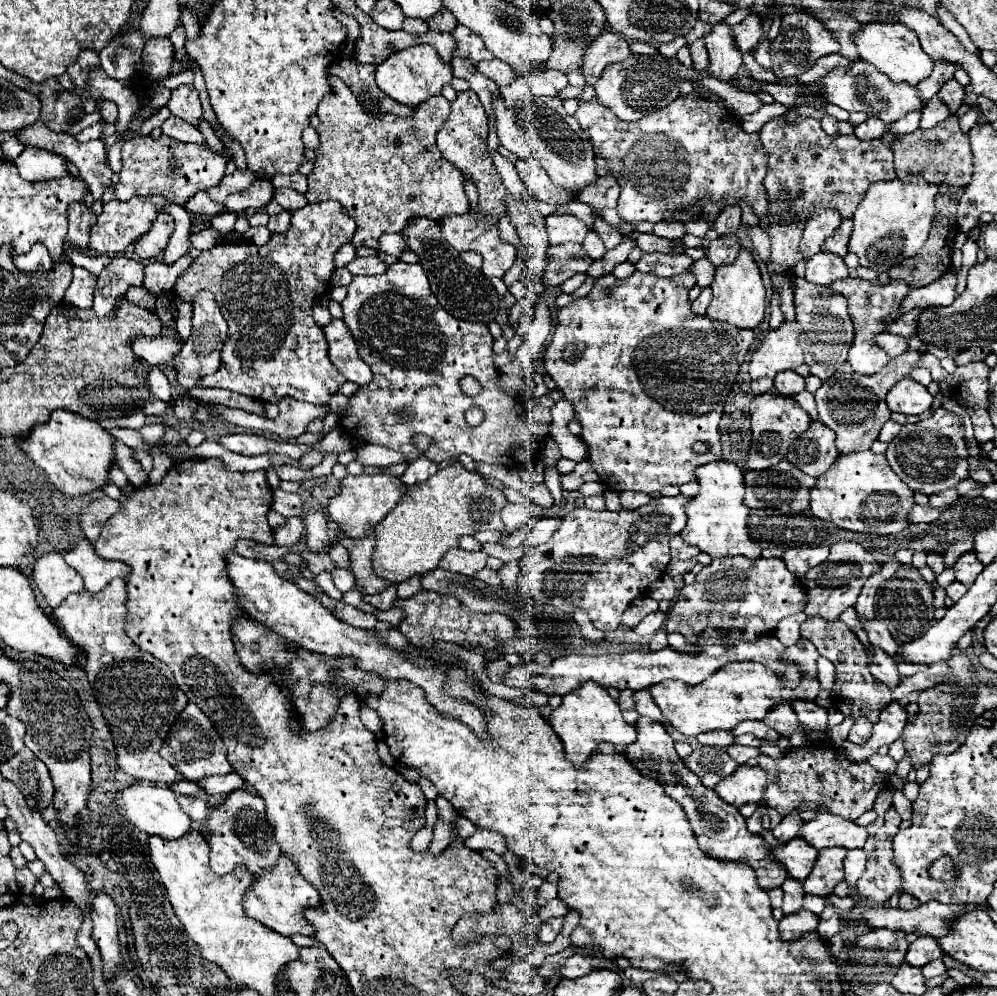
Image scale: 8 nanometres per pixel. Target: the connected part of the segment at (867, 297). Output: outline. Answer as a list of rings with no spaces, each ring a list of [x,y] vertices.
[[[844,278],[840,282],[832,282],[830,290],[836,294],[842,294],[848,300],[848,314],[854,322],[854,340],[852,340],[852,346],[848,350],[848,364],[852,366],[852,370],[856,374],[872,376],[872,374],[880,372],[890,358],[884,354],[884,350],[880,350],[876,346],[876,334],[886,332],[888,324],[894,322],[902,300],[910,292],[910,286],[906,282],[900,282],[900,280],[890,280],[888,284],[880,284],[878,280],[868,282],[868,280]]]

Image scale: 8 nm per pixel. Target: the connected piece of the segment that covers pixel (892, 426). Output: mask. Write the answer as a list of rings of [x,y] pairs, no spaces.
[[[888,420],[888,422],[882,426],[878,440],[882,440],[882,442],[890,442],[898,432],[900,432],[900,424],[894,422],[894,420]]]

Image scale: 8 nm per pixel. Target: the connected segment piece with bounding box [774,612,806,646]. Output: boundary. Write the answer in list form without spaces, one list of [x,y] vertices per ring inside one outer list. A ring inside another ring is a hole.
[[[800,612],[800,614],[796,614],[796,616],[790,616],[790,618],[784,618],[780,624],[778,624],[778,628],[776,628],[776,632],[774,632],[774,636],[784,644],[784,646],[792,646],[792,644],[796,644],[796,640],[800,640],[800,624],[806,620],[806,614],[804,612]]]

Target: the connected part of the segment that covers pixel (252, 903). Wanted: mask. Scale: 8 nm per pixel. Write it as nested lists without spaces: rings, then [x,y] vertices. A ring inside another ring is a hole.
[[[286,856],[280,858],[280,862],[276,864],[274,870],[260,876],[244,898],[244,910],[246,910],[248,918],[262,922],[266,928],[270,928],[282,936],[294,936],[294,934],[314,936],[314,928],[304,918],[304,910],[314,908],[314,906],[322,906],[320,894],[314,890],[314,886],[306,878],[300,876],[300,872],[294,868],[290,858],[286,858]]]

